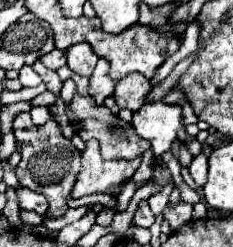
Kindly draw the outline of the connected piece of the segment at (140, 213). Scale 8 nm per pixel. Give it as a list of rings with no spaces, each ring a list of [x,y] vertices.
[[[141,201],[141,203],[139,203],[139,207],[137,207],[137,211],[135,211],[133,223],[135,223],[135,225],[139,225],[139,227],[151,227],[151,225],[153,225],[153,221],[155,221],[155,215],[151,213],[151,209],[149,209],[147,201]]]

